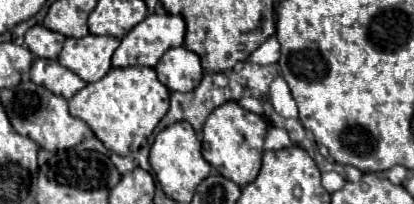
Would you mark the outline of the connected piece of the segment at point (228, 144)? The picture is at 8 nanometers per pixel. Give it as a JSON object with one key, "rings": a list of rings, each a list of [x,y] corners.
{"rings":[[[230,101],[214,109],[206,119],[202,131],[202,155],[220,175],[242,187],[258,177],[264,153],[264,137],[266,121],[260,115],[250,113],[242,109],[238,103]]]}

